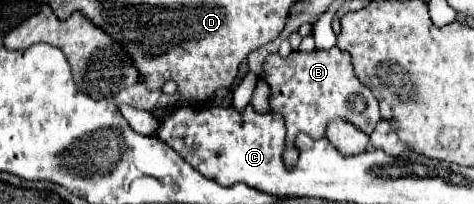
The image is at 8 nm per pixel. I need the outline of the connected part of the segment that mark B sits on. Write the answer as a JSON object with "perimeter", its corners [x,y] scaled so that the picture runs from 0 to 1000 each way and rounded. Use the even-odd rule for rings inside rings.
{"perimeter":[[[709,225],[696,245],[662,245],[662,255],[616,255],[603,294],[586,265],[565,275],[561,294],[561,402],[570,412],[574,539],[595,549],[608,627],[608,735],[603,804],[616,814],[629,775],[616,696],[629,647],[641,647],[658,676],[688,657],[688,608],[705,578],[738,588],[768,657],[785,657],[789,618],[802,588],[797,490],[751,373],[738,314],[738,275],[717,255]]]}

